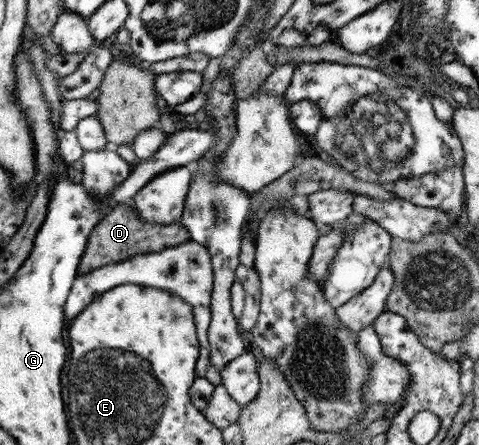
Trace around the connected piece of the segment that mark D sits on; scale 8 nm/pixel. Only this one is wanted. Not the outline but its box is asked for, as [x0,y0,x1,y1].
[78,203,189,275]

